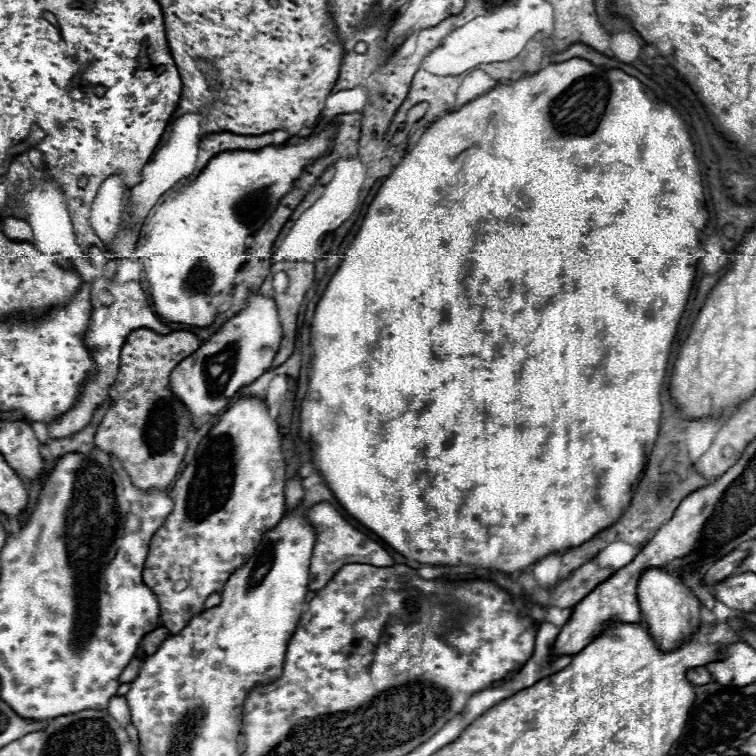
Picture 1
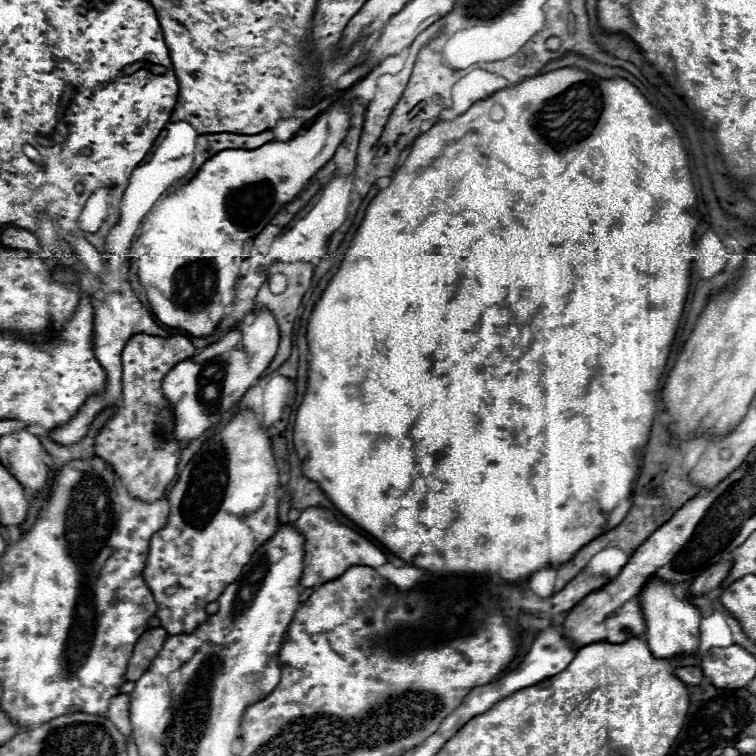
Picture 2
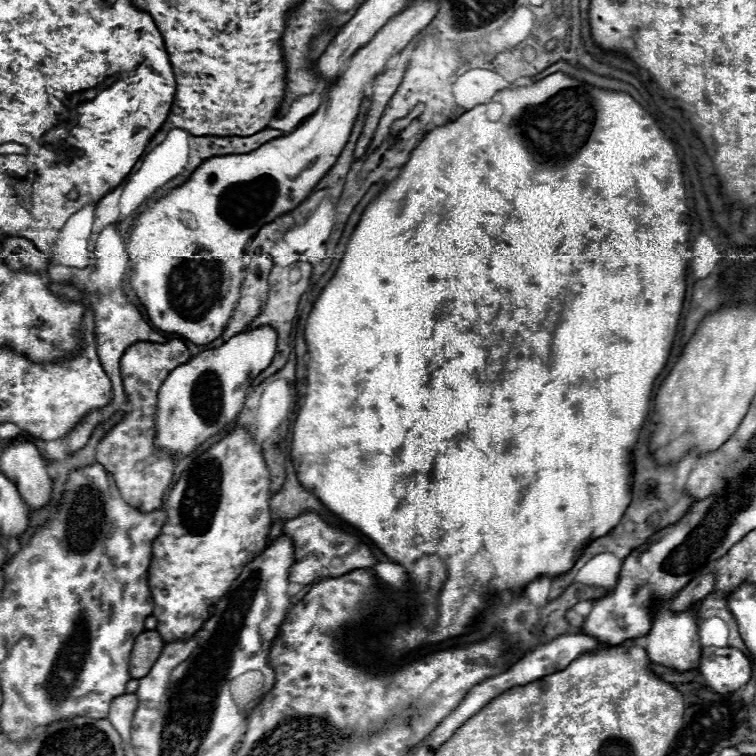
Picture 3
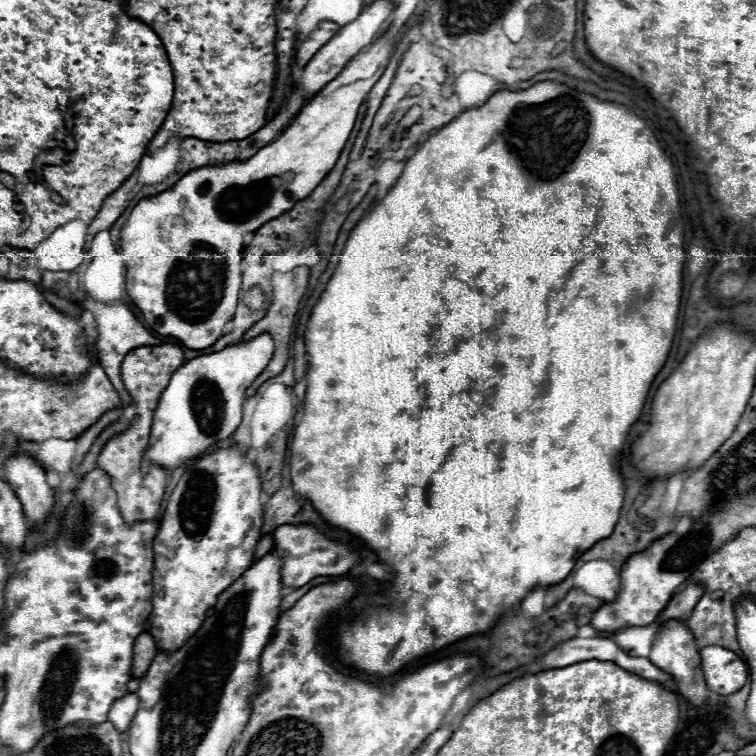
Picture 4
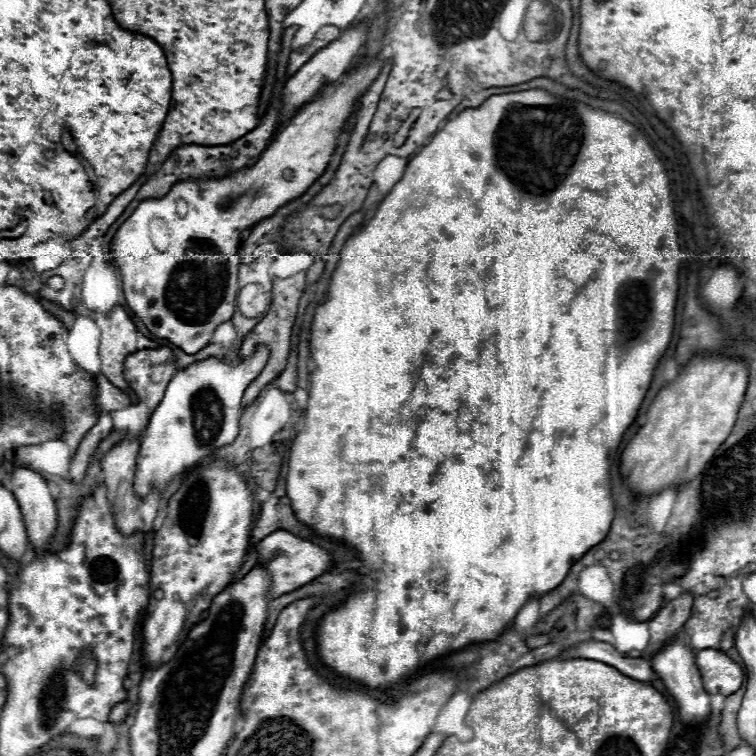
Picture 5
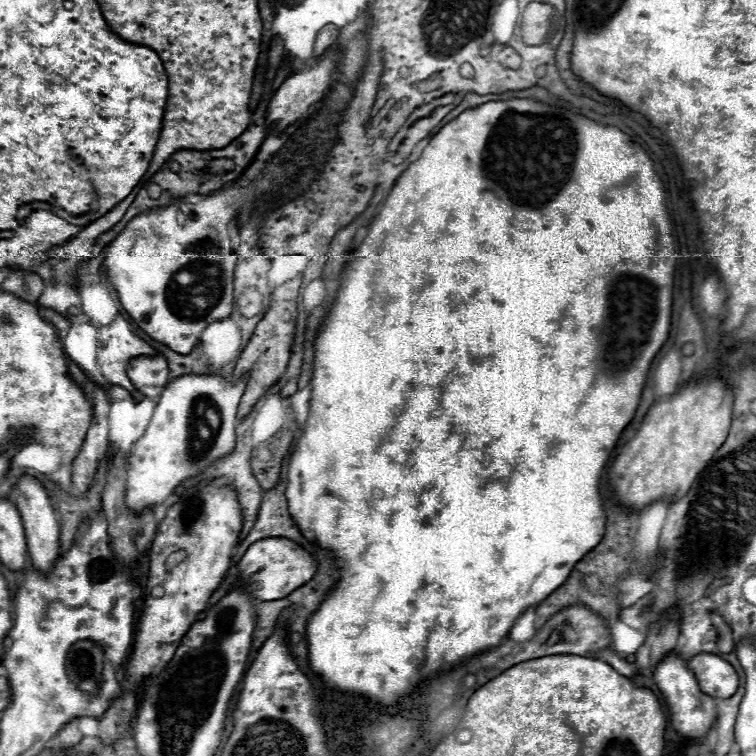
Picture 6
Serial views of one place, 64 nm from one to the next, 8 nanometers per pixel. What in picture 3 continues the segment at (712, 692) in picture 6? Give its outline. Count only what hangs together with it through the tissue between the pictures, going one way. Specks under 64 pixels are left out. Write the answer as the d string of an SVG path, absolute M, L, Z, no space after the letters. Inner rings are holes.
M708 646L702 650L700 672L714 692L728 694L748 684L752 662L736 648Z

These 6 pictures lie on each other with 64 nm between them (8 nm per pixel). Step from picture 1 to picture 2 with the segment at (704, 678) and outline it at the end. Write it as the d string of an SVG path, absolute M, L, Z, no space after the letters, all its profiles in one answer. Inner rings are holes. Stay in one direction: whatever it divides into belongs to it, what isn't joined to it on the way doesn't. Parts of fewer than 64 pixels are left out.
M682 666L682 668L676 668L672 674L684 684L700 684L700 680L704 678L698 666Z

